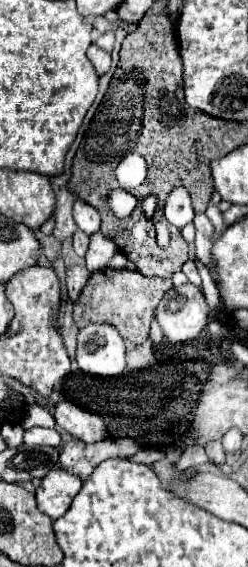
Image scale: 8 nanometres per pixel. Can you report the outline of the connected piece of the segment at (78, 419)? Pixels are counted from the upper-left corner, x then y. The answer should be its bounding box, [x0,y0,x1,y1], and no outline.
[55,400,107,442]

